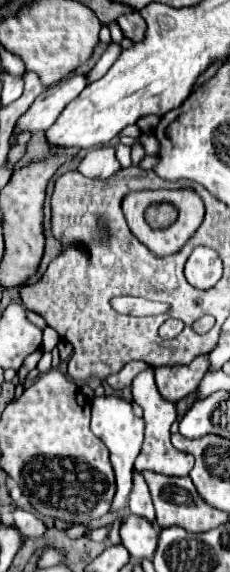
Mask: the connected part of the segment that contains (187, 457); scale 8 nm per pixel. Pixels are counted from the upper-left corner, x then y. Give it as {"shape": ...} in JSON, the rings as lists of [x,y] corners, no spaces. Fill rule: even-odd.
{"shape":[[[148,367],[146,371],[142,371],[134,377],[132,395],[134,395],[134,401],[144,409],[144,421],[146,421],[146,437],[144,437],[142,451],[136,459],[136,471],[140,471],[140,473],[142,471],[154,471],[154,473],[170,475],[170,477],[186,477],[194,467],[194,457],[190,453],[178,451],[170,443],[170,425],[176,421],[176,405],[162,399],[162,395],[158,393],[152,367]]]}

